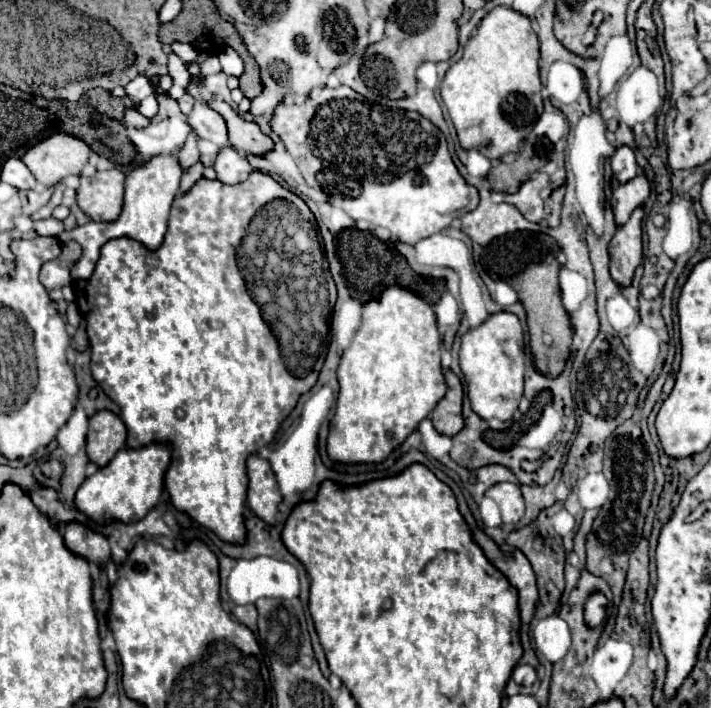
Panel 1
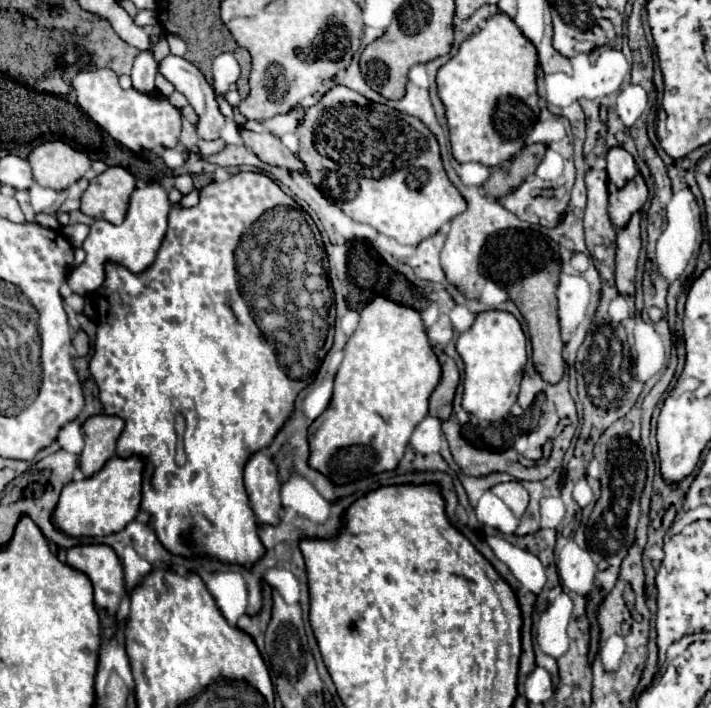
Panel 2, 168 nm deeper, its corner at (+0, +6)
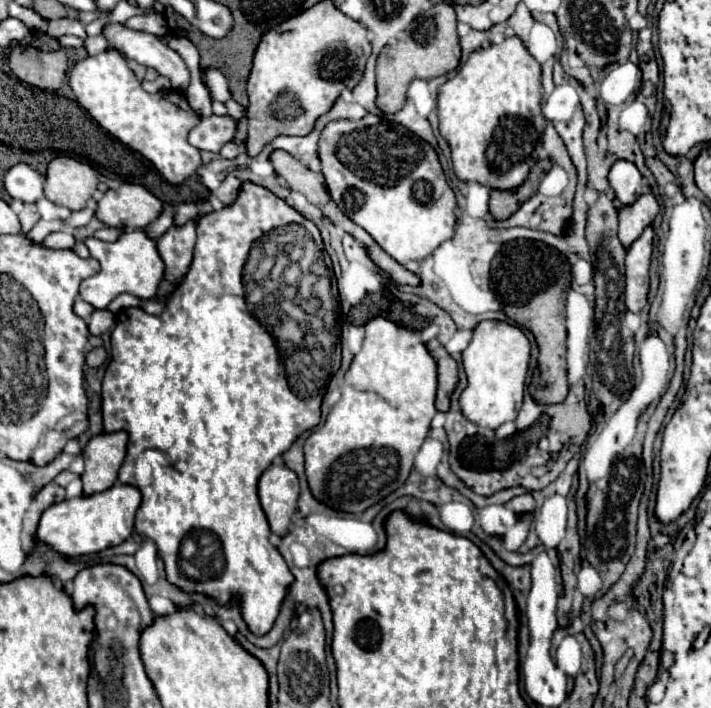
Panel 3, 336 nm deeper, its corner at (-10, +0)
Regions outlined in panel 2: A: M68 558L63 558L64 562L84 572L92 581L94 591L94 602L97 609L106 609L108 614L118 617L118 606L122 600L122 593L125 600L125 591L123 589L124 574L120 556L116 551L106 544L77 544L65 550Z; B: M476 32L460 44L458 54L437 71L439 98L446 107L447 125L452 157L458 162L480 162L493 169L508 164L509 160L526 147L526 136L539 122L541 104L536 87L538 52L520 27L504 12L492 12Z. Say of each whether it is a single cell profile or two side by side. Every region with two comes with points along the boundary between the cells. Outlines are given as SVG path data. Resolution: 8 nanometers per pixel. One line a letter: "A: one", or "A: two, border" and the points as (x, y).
A: one
B: one

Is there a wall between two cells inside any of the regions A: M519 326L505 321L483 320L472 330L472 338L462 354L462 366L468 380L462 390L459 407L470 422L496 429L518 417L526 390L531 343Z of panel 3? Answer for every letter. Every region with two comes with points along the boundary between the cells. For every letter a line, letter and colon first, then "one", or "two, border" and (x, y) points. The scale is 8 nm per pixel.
A: one

